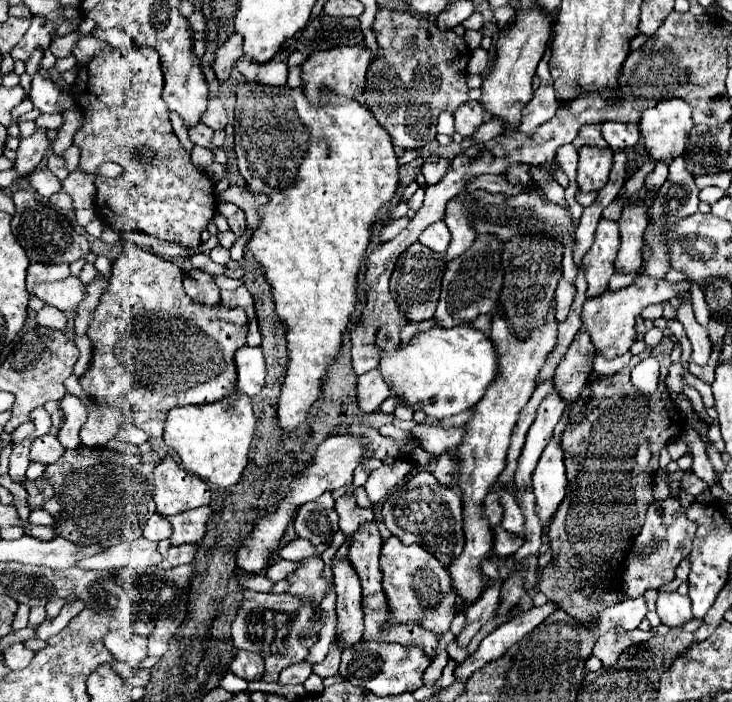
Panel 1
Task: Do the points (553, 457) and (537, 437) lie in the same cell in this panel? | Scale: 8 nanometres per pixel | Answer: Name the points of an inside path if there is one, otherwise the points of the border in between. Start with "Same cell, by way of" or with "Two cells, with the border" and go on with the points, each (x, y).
Two cells, with the border (531, 491), (531, 484), (533, 484), (532, 475), (536, 470), (536, 465), (546, 445), (553, 438)

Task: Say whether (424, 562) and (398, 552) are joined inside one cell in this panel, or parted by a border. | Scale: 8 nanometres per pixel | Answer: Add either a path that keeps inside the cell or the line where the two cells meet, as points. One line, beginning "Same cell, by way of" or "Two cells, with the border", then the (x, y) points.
Same cell, by way of (414, 555)

